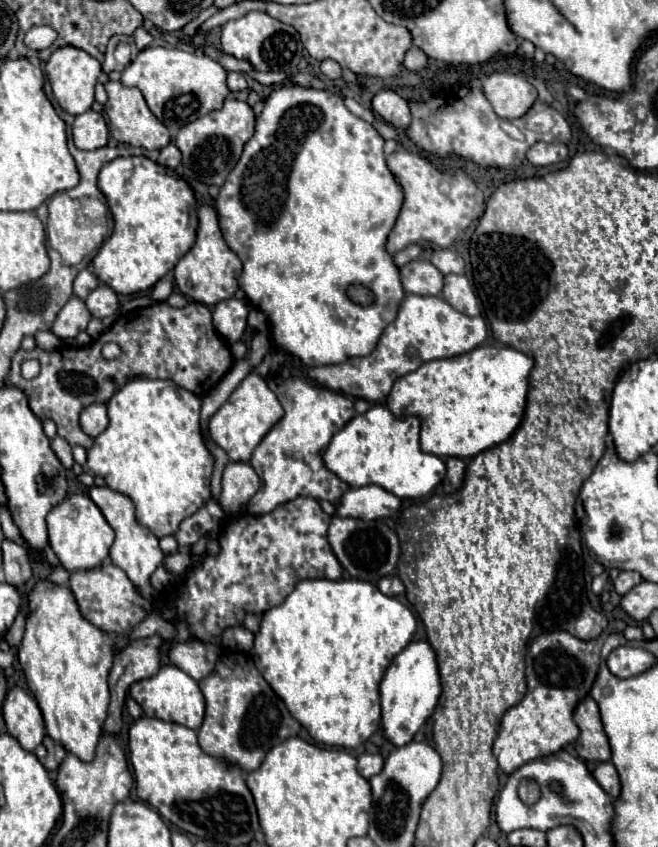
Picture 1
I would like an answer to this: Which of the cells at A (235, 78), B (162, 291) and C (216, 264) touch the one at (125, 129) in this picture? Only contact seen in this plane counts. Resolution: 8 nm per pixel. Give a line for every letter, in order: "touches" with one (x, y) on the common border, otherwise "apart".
A: apart
B: apart
C: apart

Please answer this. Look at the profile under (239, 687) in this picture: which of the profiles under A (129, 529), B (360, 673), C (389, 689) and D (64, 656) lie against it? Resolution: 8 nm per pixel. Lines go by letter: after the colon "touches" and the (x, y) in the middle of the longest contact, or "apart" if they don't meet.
A: apart
B: touches (276, 694)
C: apart
D: apart

